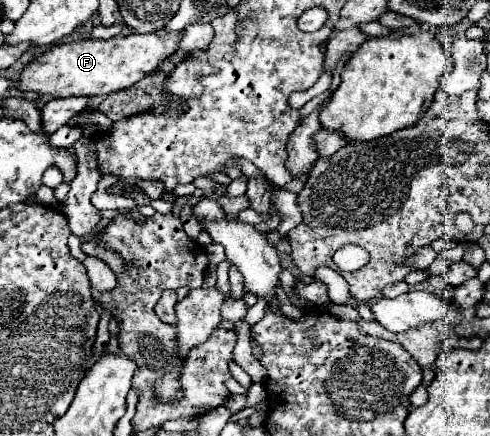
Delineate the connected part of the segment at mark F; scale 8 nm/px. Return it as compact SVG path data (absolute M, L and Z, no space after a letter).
M146 32L146 34L120 34L108 40L80 40L80 42L68 42L58 44L44 52L40 58L32 60L20 74L20 90L32 90L40 96L54 96L54 98L68 98L68 96L108 96L110 92L118 92L124 88L130 88L132 84L140 82L144 76L152 74L164 60L168 60L180 46L182 32Z

